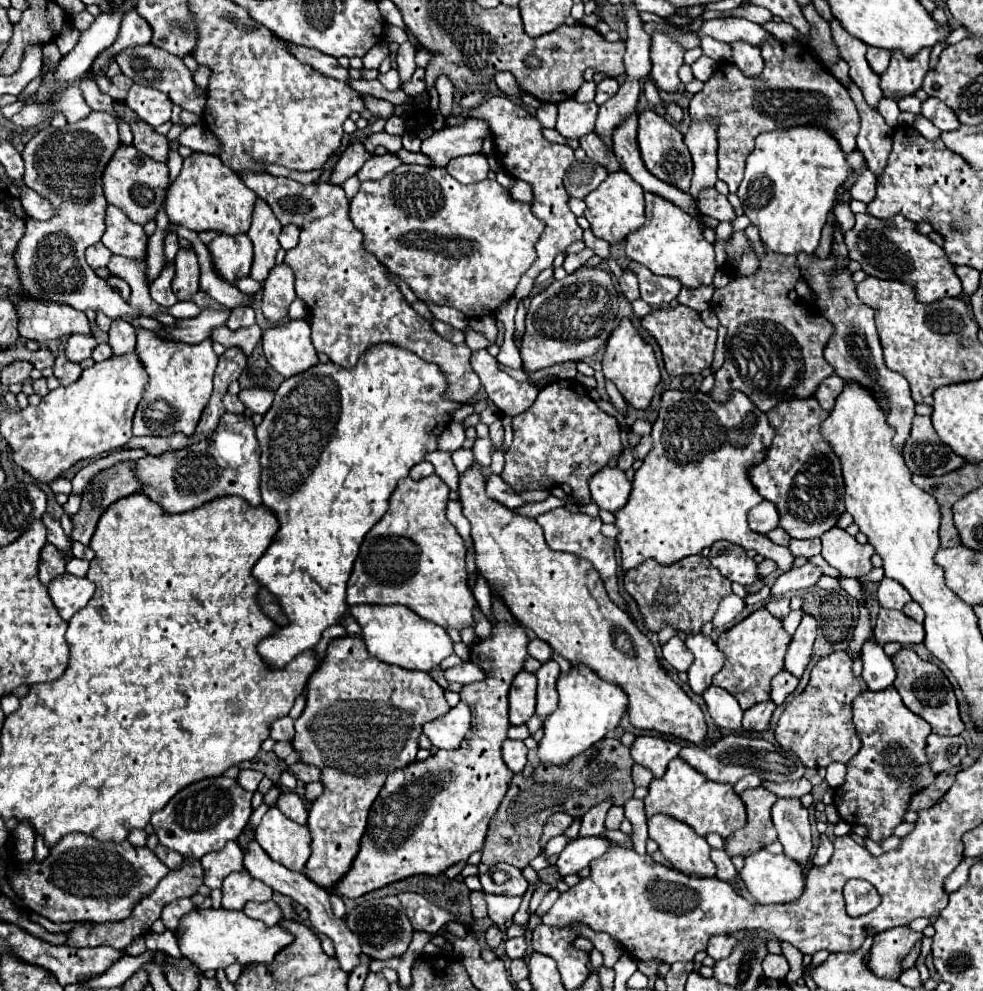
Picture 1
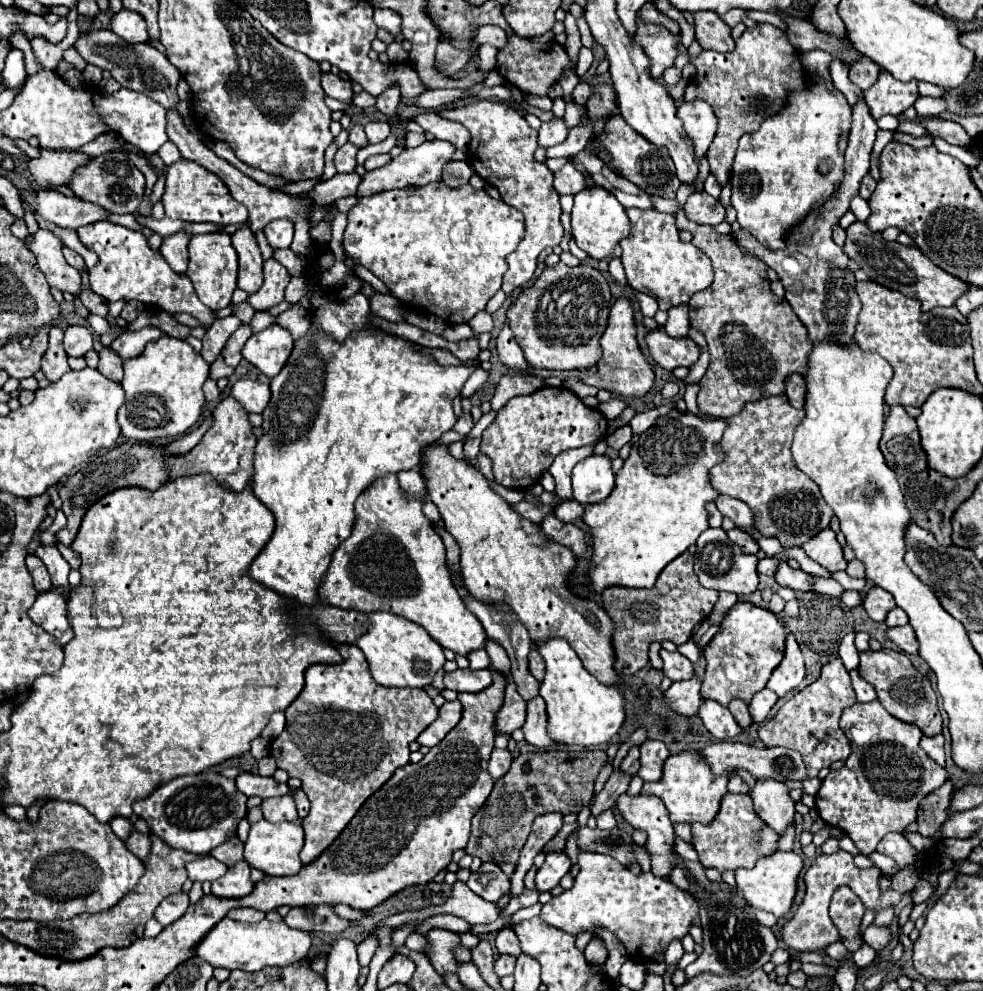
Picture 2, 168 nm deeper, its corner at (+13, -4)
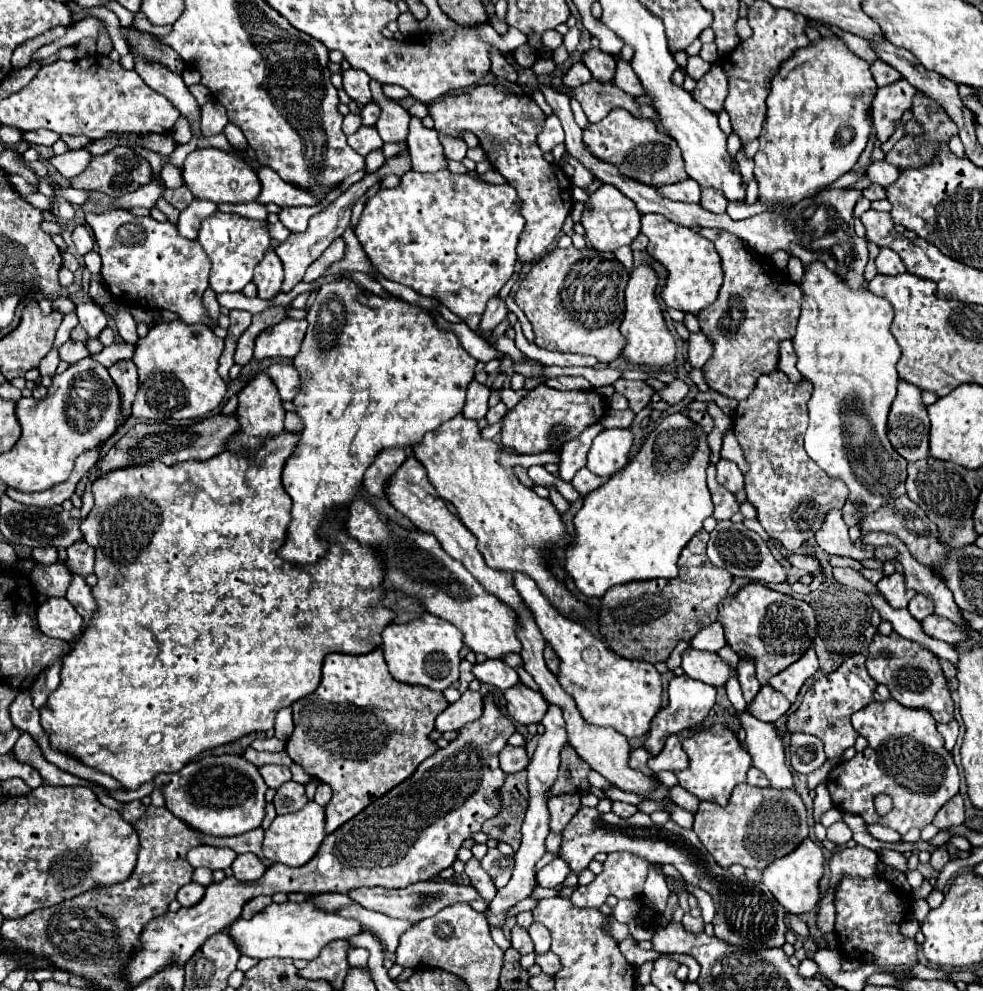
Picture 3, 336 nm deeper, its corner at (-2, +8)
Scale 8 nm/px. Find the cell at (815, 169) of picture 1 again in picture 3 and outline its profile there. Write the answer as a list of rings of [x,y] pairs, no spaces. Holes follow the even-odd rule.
[[[821,37],[819,41],[811,41],[807,47],[801,47],[799,51],[795,51],[795,55],[787,61],[783,61],[783,67],[779,67],[779,73],[775,75],[775,79],[771,79],[771,93],[767,97],[767,117],[765,117],[765,125],[763,125],[763,131],[759,135],[759,141],[761,141],[761,147],[759,151],[755,153],[755,179],[759,181],[759,195],[763,201],[773,201],[777,203],[777,207],[773,211],[777,213],[785,213],[791,205],[799,203],[801,199],[805,197],[811,197],[815,195],[817,191],[821,191],[823,187],[827,187],[829,183],[833,183],[835,179],[839,179],[843,173],[851,171],[853,165],[859,161],[861,153],[865,151],[867,147],[867,141],[869,141],[869,135],[871,135],[871,123],[869,123],[869,107],[871,107],[871,101],[877,93],[877,85],[873,81],[873,75],[871,75],[871,63],[857,57],[849,47],[847,43],[841,39],[841,37]]]

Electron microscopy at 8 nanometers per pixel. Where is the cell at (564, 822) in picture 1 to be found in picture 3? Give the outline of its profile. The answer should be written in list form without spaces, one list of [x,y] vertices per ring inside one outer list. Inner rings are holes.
[[[563,793],[563,795],[553,795],[549,799],[549,813],[551,813],[551,831],[561,833],[563,827],[571,821],[575,811],[579,811],[581,801],[577,793]]]

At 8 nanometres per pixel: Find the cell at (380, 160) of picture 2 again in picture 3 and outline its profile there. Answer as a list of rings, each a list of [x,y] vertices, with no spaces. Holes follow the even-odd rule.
[[[373,151],[371,155],[365,157],[365,173],[375,173],[379,167],[383,167],[385,159],[381,151]]]

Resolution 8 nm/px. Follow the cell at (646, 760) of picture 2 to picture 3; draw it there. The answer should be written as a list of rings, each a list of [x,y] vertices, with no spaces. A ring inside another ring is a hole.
[[[671,735],[663,747],[663,751],[655,757],[649,759],[649,767],[653,769],[653,773],[659,771],[683,771],[689,765],[687,753],[681,747],[681,741],[677,739],[677,735]]]

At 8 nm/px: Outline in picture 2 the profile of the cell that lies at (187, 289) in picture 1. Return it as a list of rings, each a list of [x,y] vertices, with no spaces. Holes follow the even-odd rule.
[[[176,233],[172,237],[166,237],[160,247],[160,253],[178,275],[184,275],[188,269],[188,249],[186,249],[188,241],[190,237],[186,233]]]

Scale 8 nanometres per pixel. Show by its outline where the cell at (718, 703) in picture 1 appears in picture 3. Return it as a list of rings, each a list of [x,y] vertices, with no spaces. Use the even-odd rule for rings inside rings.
[[[749,713],[739,715],[739,723],[747,731],[745,745],[749,747],[749,755],[753,765],[767,775],[771,781],[771,787],[777,789],[789,789],[793,787],[793,775],[789,767],[785,765],[785,751],[783,741],[777,735],[775,727],[771,723],[763,723],[755,719]]]

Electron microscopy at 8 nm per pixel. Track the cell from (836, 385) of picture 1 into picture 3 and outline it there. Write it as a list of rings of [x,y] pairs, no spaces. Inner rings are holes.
[[[783,341],[779,343],[779,363],[777,367],[791,379],[791,381],[801,381],[801,375],[799,375],[799,369],[797,369],[797,355],[795,355],[795,349],[793,349],[793,343],[791,341]]]

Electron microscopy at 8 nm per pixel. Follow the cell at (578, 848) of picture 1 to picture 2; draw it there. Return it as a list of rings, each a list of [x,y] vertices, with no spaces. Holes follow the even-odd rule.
[[[554,851],[546,855],[544,865],[536,873],[536,887],[538,891],[550,891],[560,883],[560,879],[570,871],[572,863],[566,851]]]

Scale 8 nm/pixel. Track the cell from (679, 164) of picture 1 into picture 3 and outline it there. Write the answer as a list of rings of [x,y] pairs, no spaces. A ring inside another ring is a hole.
[[[613,109],[599,123],[589,123],[583,131],[583,143],[587,143],[587,151],[593,151],[597,159],[615,165],[629,179],[647,183],[649,187],[661,187],[667,183],[679,183],[687,179],[683,157],[675,139],[659,133],[655,123],[647,119],[635,119],[625,109]]]

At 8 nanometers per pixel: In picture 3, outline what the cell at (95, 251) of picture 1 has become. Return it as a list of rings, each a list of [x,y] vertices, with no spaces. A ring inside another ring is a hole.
[[[75,227],[71,237],[73,237],[73,243],[75,243],[75,247],[77,247],[77,251],[81,255],[85,255],[85,253],[89,253],[93,249],[93,239],[91,239],[87,227]]]

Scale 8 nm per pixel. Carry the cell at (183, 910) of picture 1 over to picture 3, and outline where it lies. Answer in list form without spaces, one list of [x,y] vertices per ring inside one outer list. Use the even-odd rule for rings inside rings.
[[[189,883],[185,887],[179,889],[177,893],[177,901],[183,905],[183,907],[193,907],[195,903],[199,903],[205,895],[205,887],[199,885],[199,883]]]

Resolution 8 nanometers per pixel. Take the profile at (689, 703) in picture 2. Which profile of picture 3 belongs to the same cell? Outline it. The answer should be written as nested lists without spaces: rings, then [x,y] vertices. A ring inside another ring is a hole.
[[[687,675],[671,679],[667,691],[669,691],[669,703],[651,721],[651,731],[647,733],[647,739],[645,739],[645,749],[651,755],[657,755],[663,749],[663,745],[665,745],[665,741],[667,741],[669,735],[677,735],[683,729],[689,729],[693,725],[703,723],[703,719],[707,717],[709,709],[715,705],[715,693],[717,693],[715,687],[705,685],[701,681],[695,681],[695,679],[687,677]]]

